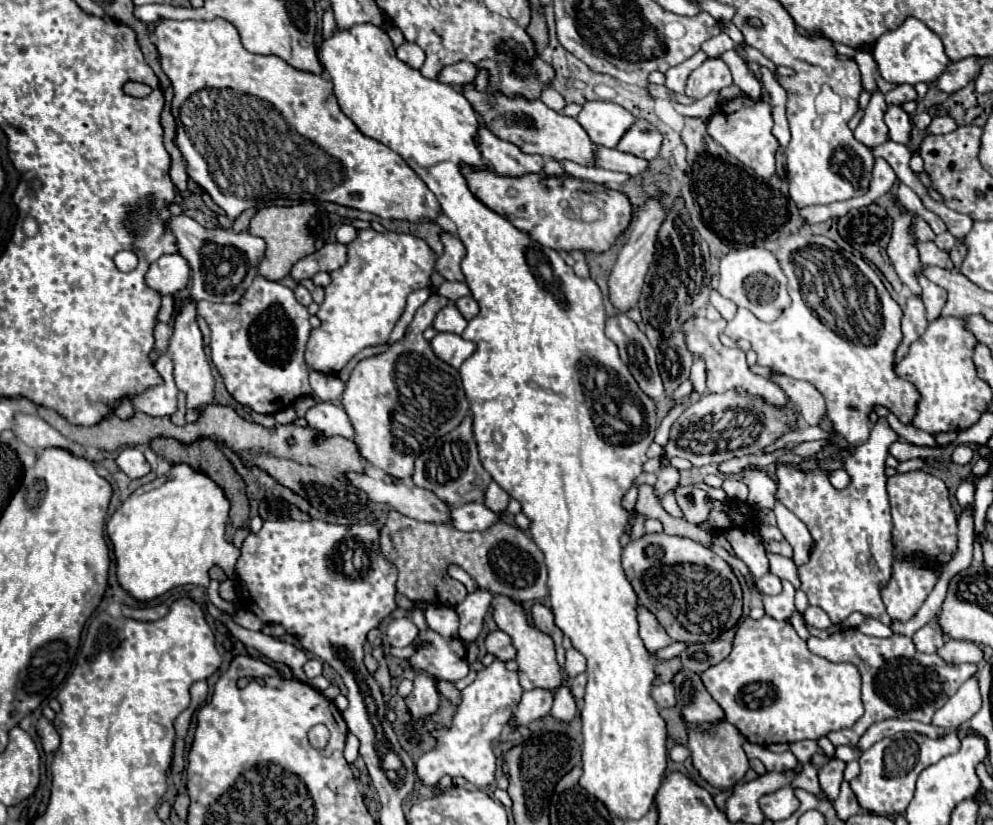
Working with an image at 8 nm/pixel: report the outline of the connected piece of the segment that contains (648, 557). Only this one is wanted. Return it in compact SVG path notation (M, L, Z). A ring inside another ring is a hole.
M663 532L645 534L625 546L623 570L639 596L639 604L657 614L667 634L677 642L715 640L741 618L743 602L739 580L725 560L689 538L667 536Z

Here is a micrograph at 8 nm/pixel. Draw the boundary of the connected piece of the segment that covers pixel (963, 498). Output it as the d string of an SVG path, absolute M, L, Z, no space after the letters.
M961 484L957 488L957 500L961 506L969 506L973 504L973 492L975 492L975 486L973 484Z

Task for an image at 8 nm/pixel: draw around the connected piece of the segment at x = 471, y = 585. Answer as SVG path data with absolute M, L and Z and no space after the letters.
M449 564L447 566L447 574L453 578L453 580L457 580L457 582L461 582L465 588L467 588L467 592L471 594L471 592L475 592L479 586L477 586L477 582L463 570L463 568L459 568L459 566L455 566L455 564Z

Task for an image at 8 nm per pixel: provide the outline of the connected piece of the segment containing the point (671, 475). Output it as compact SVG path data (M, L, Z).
M671 464L665 466L665 468L661 468L661 470L657 472L657 482L655 482L655 486L653 486L655 496L657 496L659 500L663 500L663 496L665 496L669 490L675 490L675 488L677 488L677 484L679 484L679 470L673 468Z

